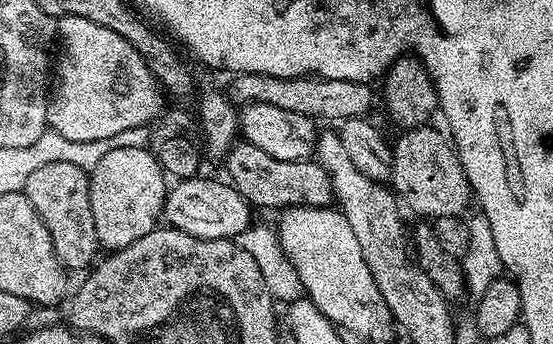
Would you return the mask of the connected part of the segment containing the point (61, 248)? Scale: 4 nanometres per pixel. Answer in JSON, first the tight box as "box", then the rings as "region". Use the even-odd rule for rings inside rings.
{"box":[22,162,101,272],"region":[[[54,162],[32,172],[22,188],[22,193],[26,194],[29,204],[33,204],[37,216],[41,216],[45,228],[49,228],[53,252],[57,252],[57,260],[68,272],[86,271],[96,261],[95,253],[101,250],[97,226],[93,224],[93,207],[89,204],[90,183],[88,171],[77,164]]]}

